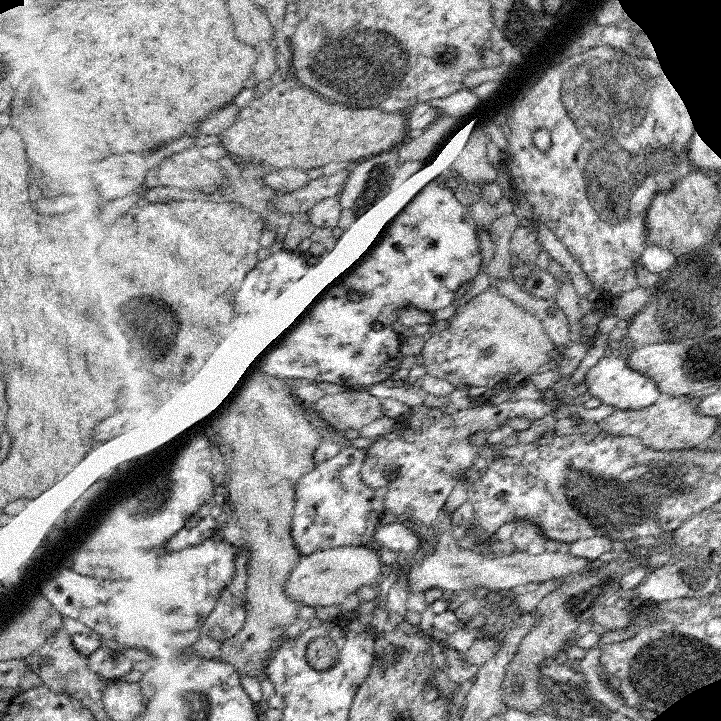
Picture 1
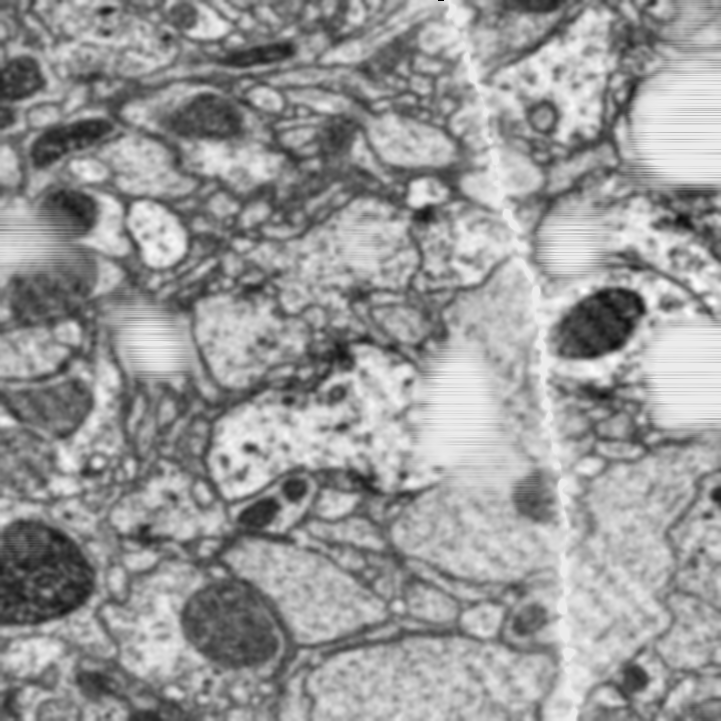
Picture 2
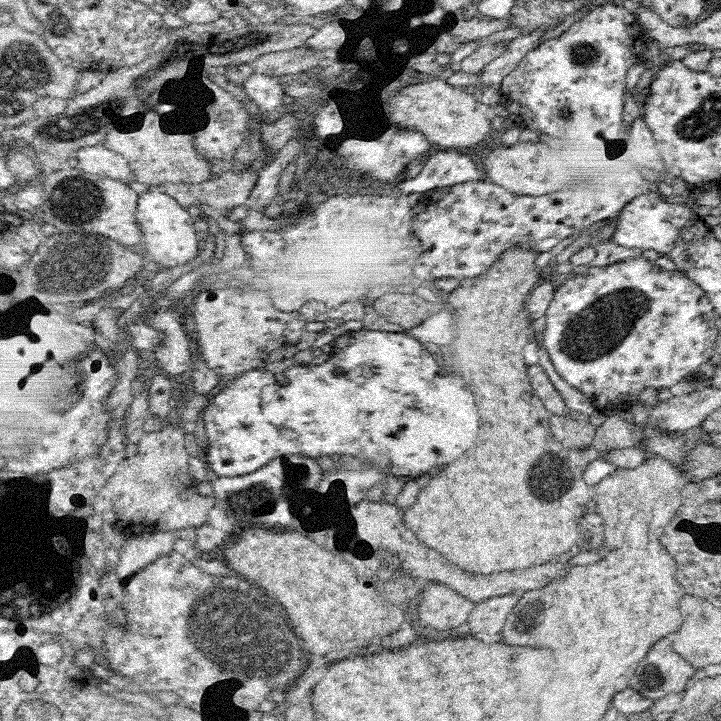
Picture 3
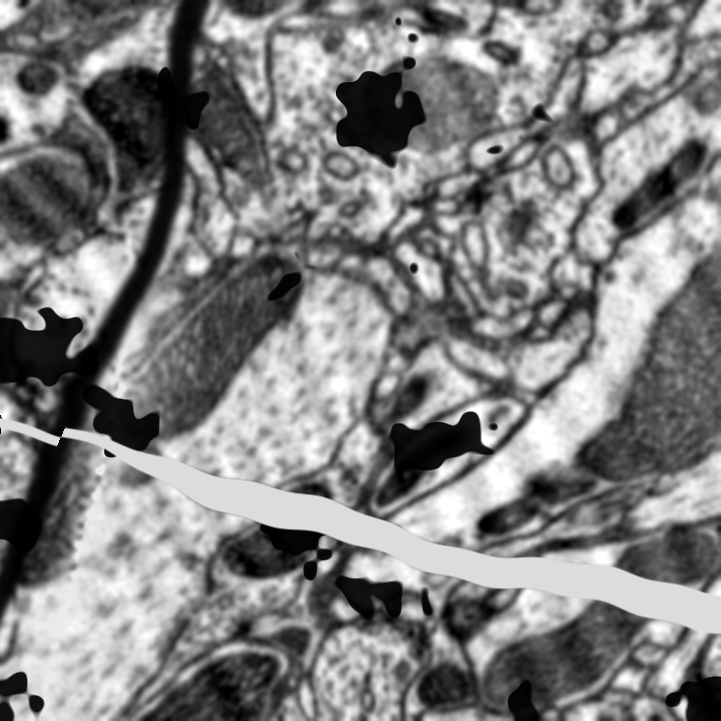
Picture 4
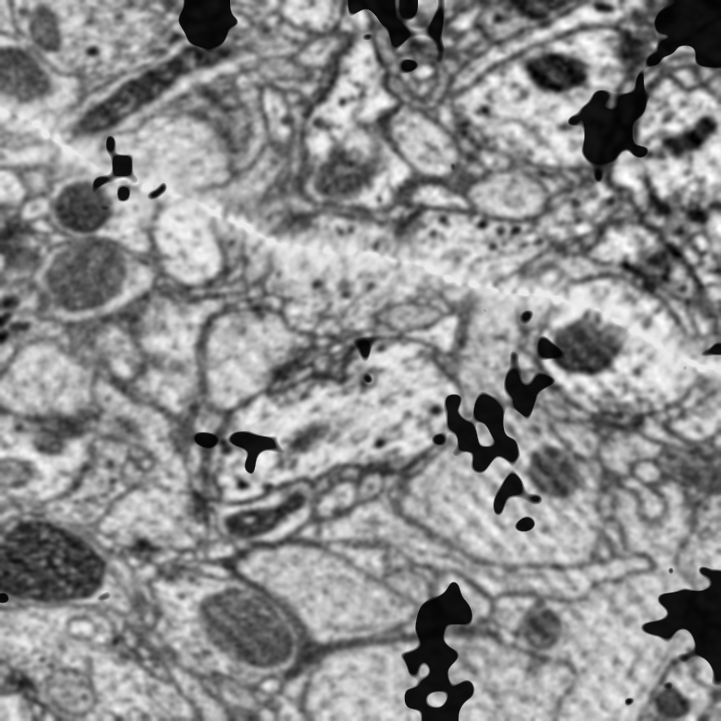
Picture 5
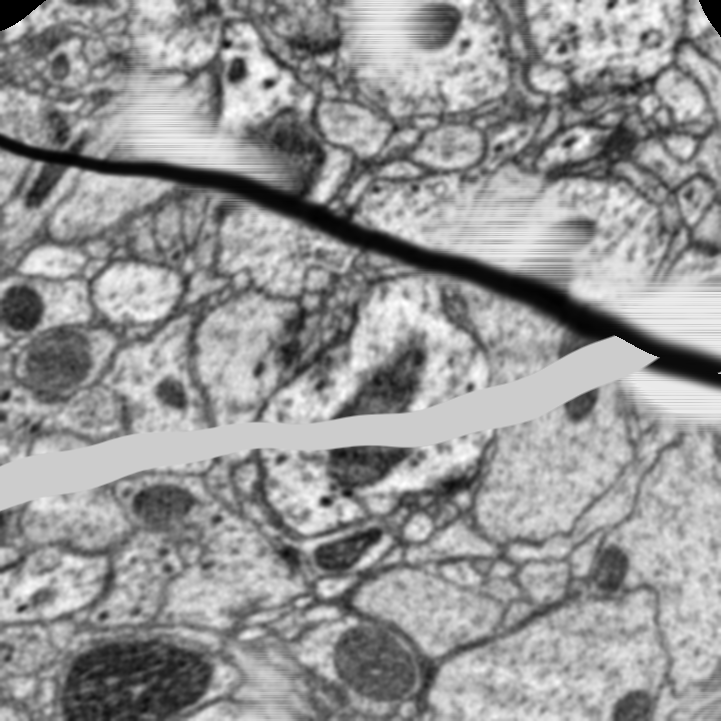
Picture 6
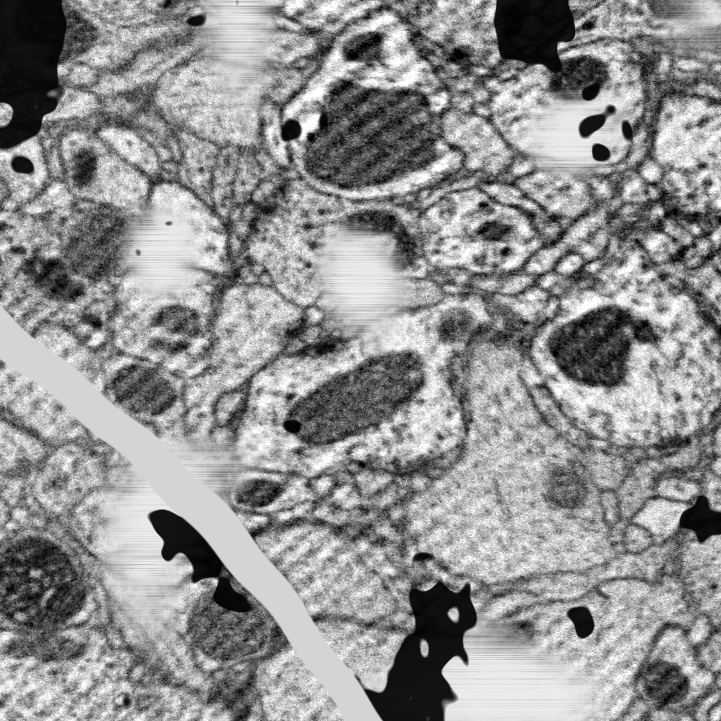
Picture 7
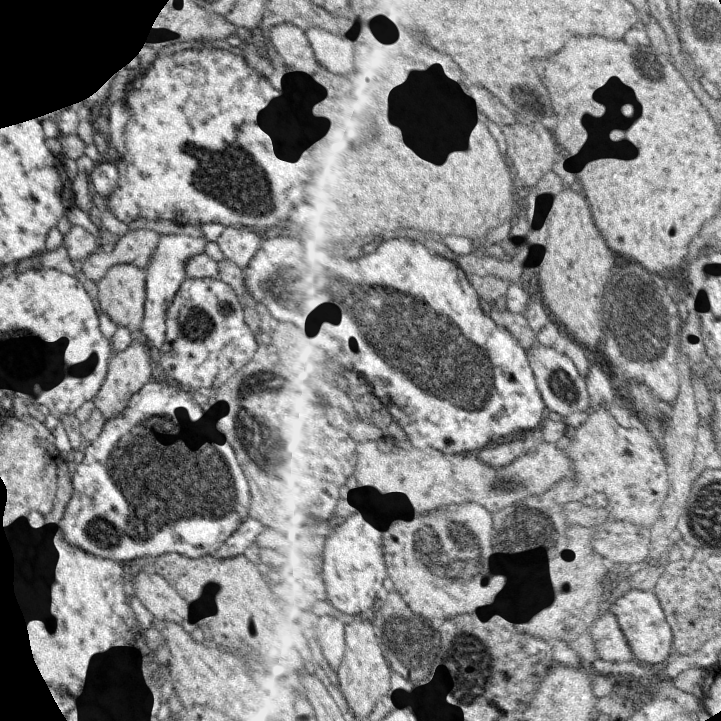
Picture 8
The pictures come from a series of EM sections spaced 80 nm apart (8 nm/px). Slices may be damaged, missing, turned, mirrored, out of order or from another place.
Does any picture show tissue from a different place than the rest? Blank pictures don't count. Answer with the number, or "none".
4

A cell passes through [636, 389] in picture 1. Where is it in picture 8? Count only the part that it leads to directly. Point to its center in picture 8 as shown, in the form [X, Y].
[355, 566]

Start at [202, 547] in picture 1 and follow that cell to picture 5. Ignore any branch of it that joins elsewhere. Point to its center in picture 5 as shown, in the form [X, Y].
[621, 243]

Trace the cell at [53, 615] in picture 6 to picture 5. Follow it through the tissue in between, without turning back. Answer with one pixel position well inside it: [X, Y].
[23, 462]

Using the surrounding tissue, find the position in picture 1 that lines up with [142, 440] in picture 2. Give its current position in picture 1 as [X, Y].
[524, 194]

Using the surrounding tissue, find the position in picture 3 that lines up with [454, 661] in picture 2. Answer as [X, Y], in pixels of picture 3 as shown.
[458, 662]

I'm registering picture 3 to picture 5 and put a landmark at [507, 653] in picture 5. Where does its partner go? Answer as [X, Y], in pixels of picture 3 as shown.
[485, 655]

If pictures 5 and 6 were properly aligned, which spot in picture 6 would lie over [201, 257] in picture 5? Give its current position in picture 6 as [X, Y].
[144, 291]

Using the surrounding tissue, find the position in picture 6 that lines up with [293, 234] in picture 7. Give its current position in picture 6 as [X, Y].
[259, 221]

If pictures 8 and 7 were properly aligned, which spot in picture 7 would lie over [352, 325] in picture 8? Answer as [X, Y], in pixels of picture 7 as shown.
[401, 344]

